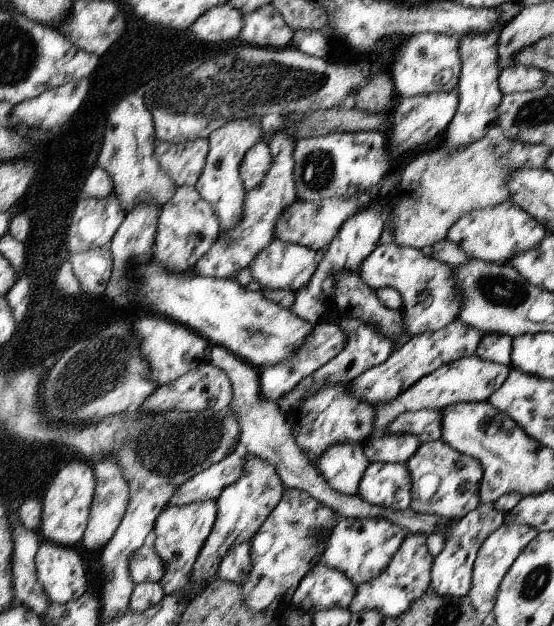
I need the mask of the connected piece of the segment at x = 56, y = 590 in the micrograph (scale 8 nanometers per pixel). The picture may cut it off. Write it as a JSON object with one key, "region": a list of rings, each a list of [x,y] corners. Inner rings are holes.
{"region":[[[51,542],[41,543],[34,563],[43,593],[52,603],[65,604],[87,592],[90,576],[77,551]]]}

